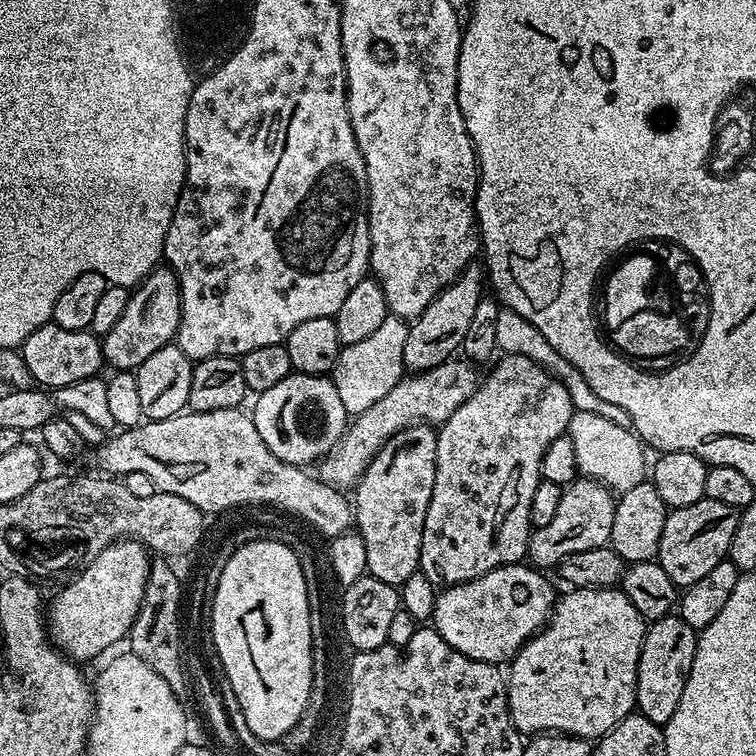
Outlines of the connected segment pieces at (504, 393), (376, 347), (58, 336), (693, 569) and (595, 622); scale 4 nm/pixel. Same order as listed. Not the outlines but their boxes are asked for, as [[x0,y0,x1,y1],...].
[[419,354,574,586],[332,314,408,416],[22,322,106,390],[658,498,740,589],[507,587,646,742]]

